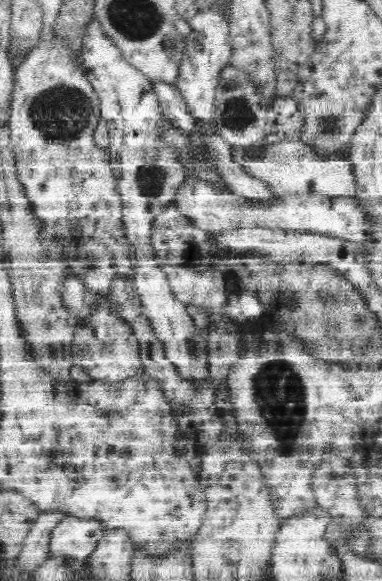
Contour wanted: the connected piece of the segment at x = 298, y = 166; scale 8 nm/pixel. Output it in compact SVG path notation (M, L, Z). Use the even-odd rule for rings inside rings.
M284 139L260 148L234 146L230 144L232 162L246 169L248 174L265 180L277 196L284 194L316 193L326 196L352 197L354 175L348 160L324 160L324 157L312 151L312 147L298 139Z

